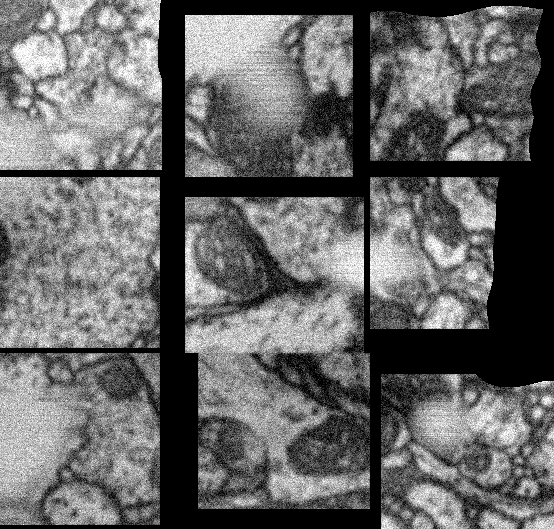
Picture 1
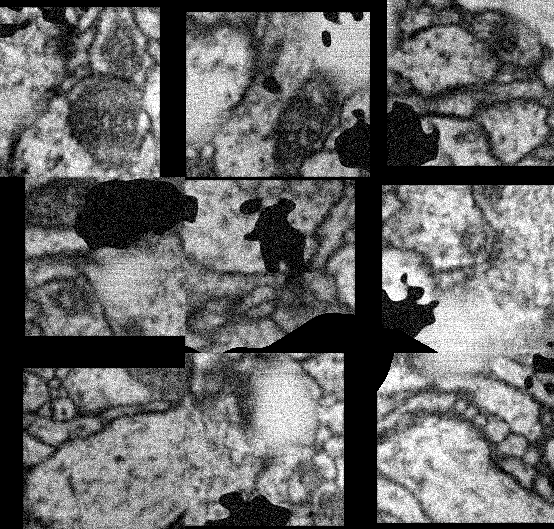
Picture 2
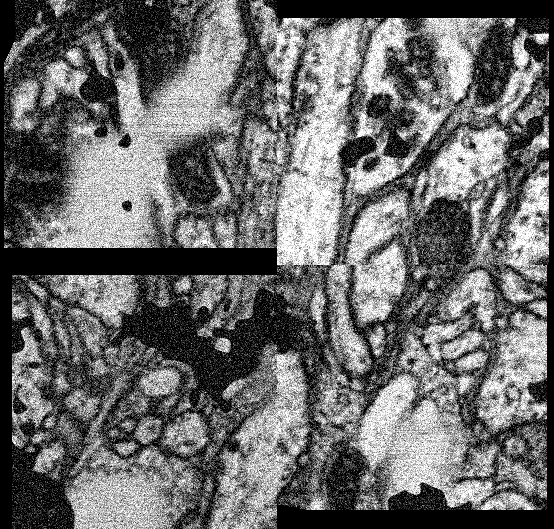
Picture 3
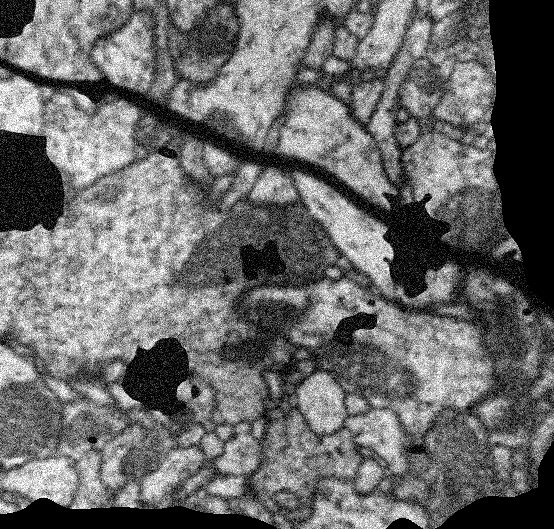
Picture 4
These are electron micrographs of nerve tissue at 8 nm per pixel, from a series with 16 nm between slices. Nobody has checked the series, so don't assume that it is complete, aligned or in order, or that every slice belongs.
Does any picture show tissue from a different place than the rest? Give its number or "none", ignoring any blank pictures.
3

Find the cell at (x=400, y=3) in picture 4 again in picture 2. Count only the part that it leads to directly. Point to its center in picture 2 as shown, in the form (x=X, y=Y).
(x=520, y=410)

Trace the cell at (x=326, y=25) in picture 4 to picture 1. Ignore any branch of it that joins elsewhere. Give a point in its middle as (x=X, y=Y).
(x=270, y=357)

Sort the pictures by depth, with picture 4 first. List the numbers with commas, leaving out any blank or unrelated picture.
4, 2, 1

